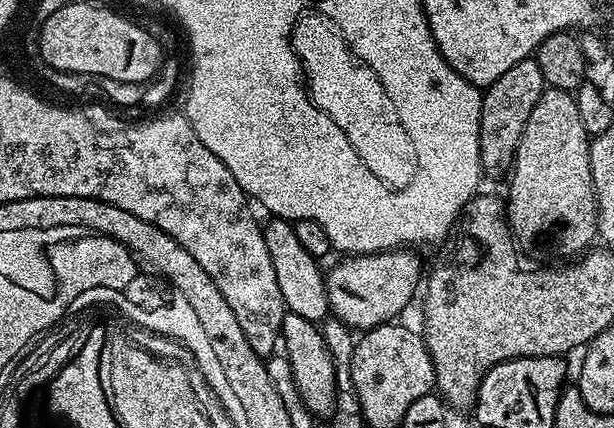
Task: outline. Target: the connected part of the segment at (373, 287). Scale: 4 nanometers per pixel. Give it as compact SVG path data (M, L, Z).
M400 248L386 250L380 254L353 254L344 257L330 271L326 271L327 304L332 315L336 314L347 326L352 326L355 332L366 332L375 326L386 326L394 323L395 318L411 302L415 289L420 289L421 274L419 278L419 258L414 249Z

